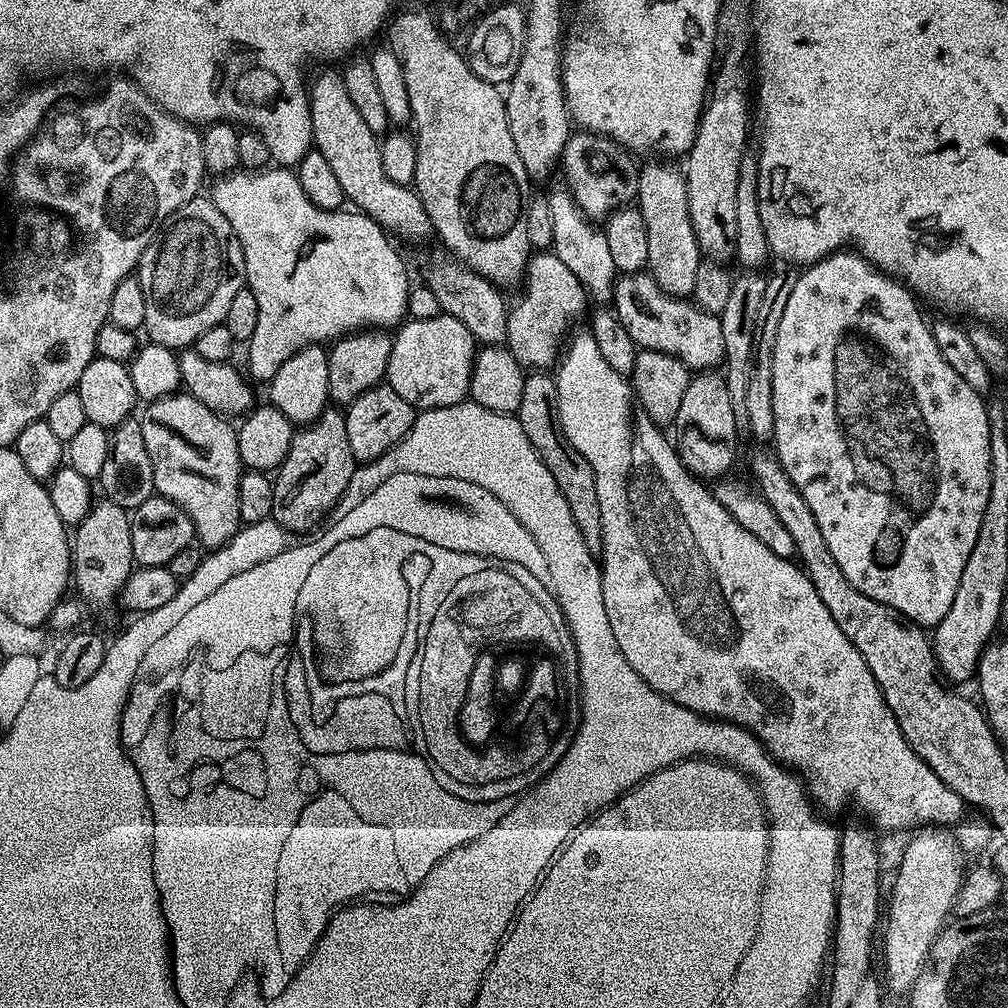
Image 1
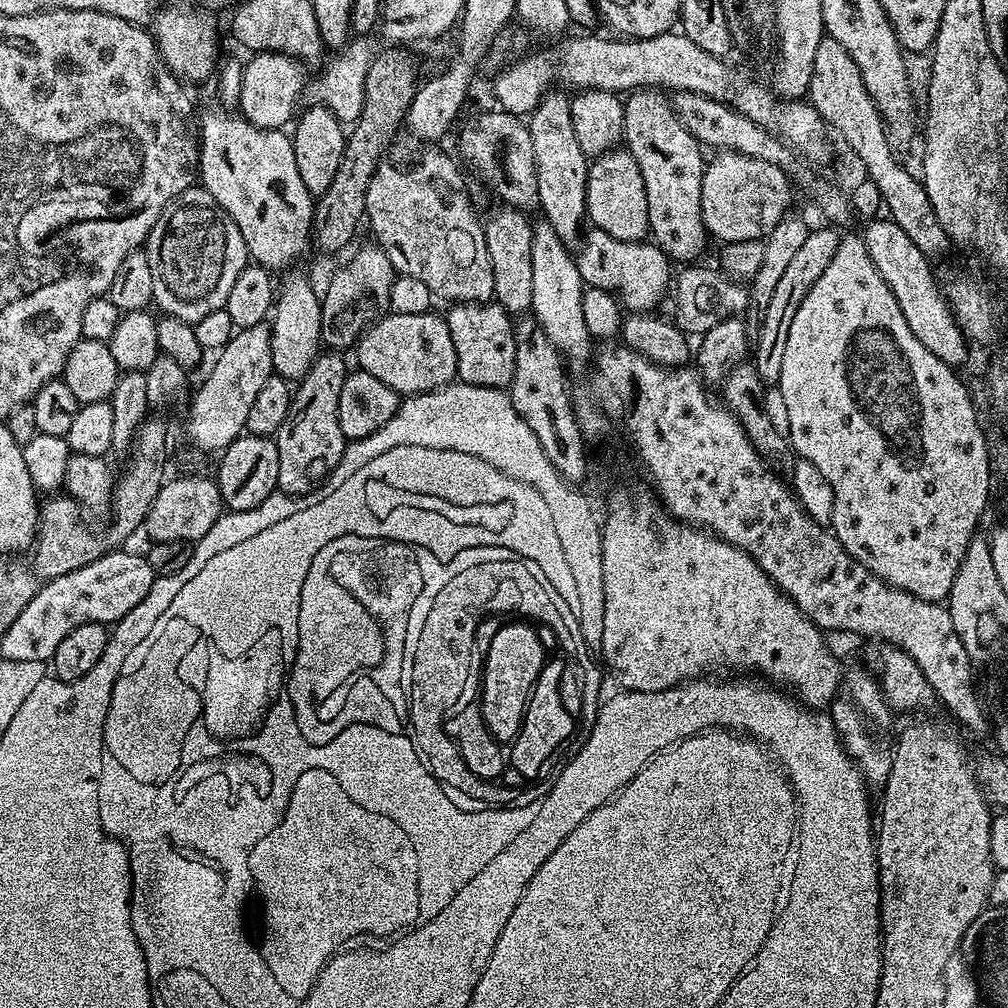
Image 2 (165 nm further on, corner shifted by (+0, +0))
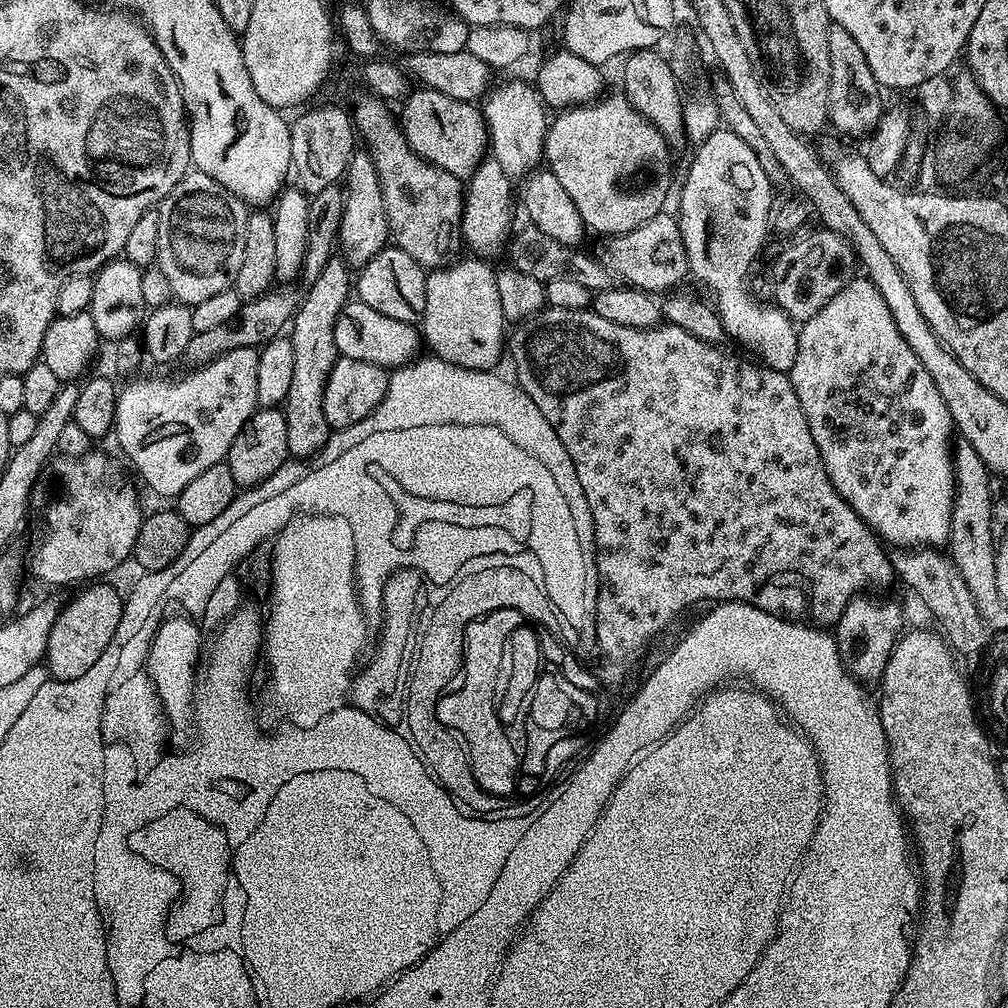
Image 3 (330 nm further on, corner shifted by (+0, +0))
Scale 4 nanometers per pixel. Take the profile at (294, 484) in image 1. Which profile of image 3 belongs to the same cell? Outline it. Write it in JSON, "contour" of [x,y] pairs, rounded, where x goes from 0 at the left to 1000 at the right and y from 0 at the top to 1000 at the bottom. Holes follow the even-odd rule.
{"contour":[[[329,253],[320,265],[319,272],[307,281],[304,287],[306,291],[302,296],[300,294],[288,318],[288,336],[292,343],[292,372],[288,378],[288,391],[280,402],[287,439],[286,451],[290,454],[313,452],[327,432],[323,411],[319,407],[319,395],[327,367],[335,356],[331,341],[331,319],[347,297],[347,264],[340,254]]]}

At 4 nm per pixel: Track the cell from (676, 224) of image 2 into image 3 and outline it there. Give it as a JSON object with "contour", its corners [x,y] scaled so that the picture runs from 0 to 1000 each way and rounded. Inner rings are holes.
{"contour":[[[635,48],[632,52],[620,55],[619,63],[619,87],[618,94],[623,100],[642,117],[651,128],[659,134],[664,144],[671,145],[671,142],[680,138],[678,107],[680,100],[675,97],[677,84],[671,79],[666,68],[664,57],[651,48]]]}

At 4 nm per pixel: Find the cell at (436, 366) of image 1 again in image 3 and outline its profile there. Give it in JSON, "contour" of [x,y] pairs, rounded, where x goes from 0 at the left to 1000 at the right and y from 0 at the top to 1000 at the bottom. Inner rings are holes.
{"contour":[[[349,296],[331,319],[331,341],[337,353],[355,355],[355,359],[367,359],[382,367],[392,367],[418,348],[419,333],[414,322],[383,315],[383,312],[375,312],[375,308],[363,304],[363,300]]]}

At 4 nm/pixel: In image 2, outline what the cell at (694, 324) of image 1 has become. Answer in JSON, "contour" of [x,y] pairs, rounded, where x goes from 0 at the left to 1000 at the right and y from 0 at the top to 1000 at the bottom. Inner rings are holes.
{"contour":[[[587,224],[578,231],[573,249],[569,257],[582,285],[608,291],[624,311],[654,307],[651,305],[654,304],[659,289],[662,291],[665,286],[665,259],[651,241],[633,238],[617,240],[613,236],[605,236],[601,228]]]}

